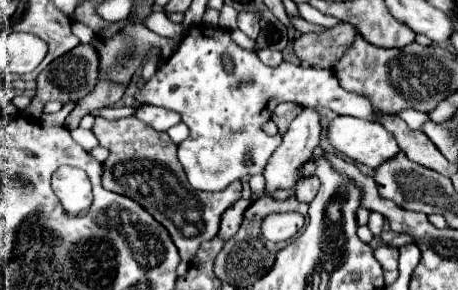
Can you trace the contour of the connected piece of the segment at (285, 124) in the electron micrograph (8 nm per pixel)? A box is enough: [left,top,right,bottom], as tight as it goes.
[271,103,301,134]

